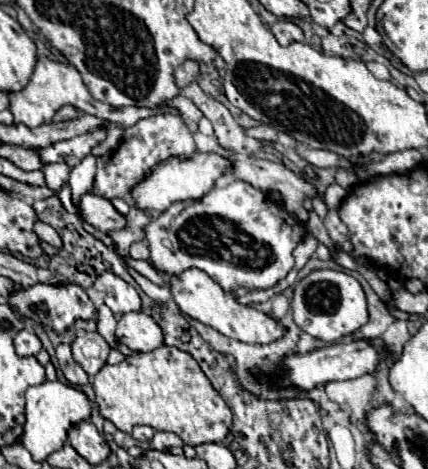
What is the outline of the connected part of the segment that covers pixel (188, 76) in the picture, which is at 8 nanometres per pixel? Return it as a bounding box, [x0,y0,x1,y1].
[175,60,199,88]

